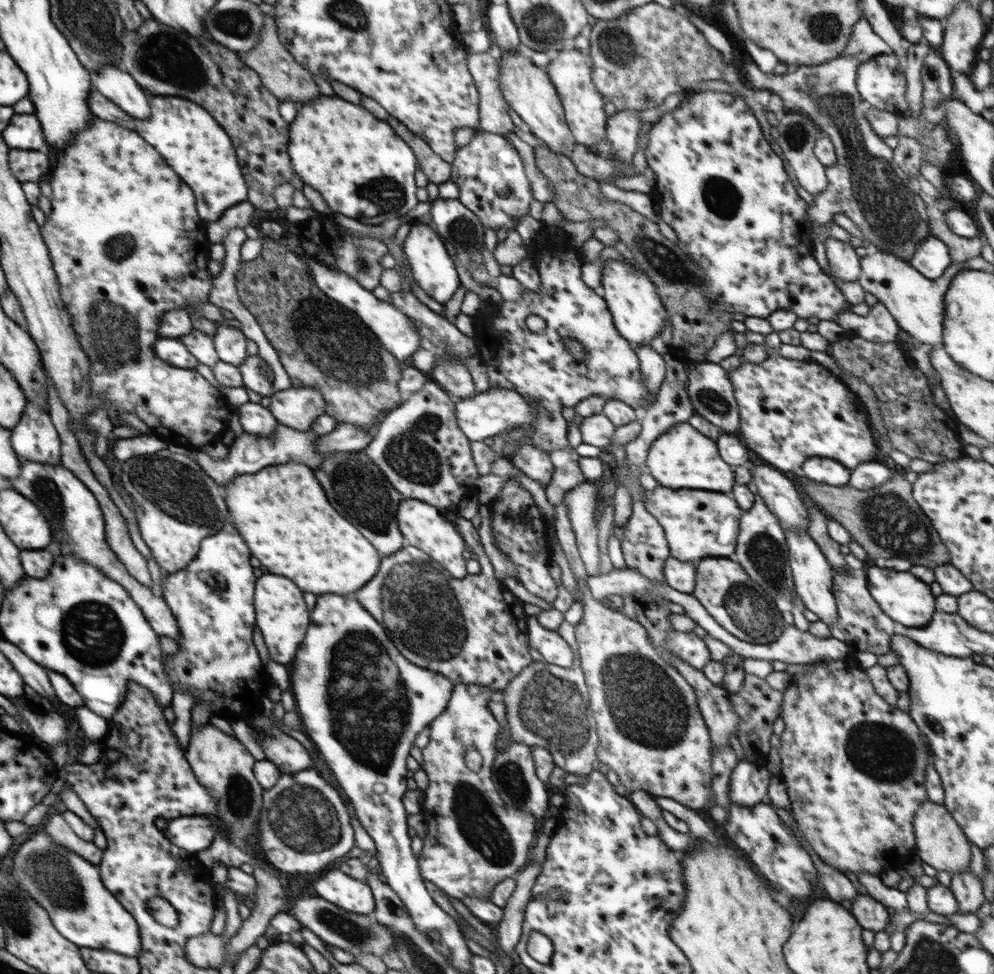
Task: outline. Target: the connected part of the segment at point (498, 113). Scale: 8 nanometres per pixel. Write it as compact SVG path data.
M489 52L467 55L468 70L479 92L479 125L477 130L506 136L514 128L509 107L499 85L498 60Z

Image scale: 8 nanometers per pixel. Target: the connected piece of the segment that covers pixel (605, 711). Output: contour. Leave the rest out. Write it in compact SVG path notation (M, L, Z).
M576 578L580 590L582 590L583 605L583 619L575 626L575 637L578 644L578 652L580 653L580 664L584 673L585 684L587 691L589 692L589 708L590 713L593 714L596 720L596 732L598 734L599 743L597 744L597 766L602 769L614 770L618 774L620 782L627 788L627 792L636 792L642 790L648 792L654 798L658 796L664 796L664 798L672 798L682 806L688 806L695 811L702 809L708 805L708 801L711 801L712 790L711 784L713 779L712 770L712 750L713 742L710 738L710 731L706 726L704 717L700 712L697 696L692 689L692 686L688 684L687 680L677 671L677 669L664 661L662 657L656 653L656 650L652 647L650 640L648 640L649 634L647 633L647 624L641 624L639 621L632 620L624 613L608 609L596 601L591 593L591 590L586 584L583 584L583 580Z

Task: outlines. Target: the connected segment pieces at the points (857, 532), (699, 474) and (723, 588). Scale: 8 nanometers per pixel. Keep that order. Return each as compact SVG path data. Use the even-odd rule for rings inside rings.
M894 472L888 483L870 490L856 490L851 485L829 486L804 480L804 492L828 516L839 522L851 534L851 539L862 546L870 560L904 558L912 564L935 569L950 560L932 521L914 500L912 486L900 472Z
M688 422L672 426L652 443L645 465L647 473L652 474L662 486L670 490L692 488L729 494L736 484L733 468L718 456L716 442L695 430Z
M709 557L699 560L695 569L696 584L692 595L722 628L736 638L750 644L770 644L789 626L774 600L737 562L728 557Z

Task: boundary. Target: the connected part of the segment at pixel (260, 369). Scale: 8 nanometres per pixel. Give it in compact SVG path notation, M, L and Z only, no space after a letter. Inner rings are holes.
M260 355L250 356L238 366L242 375L243 386L258 394L272 396L274 373L270 365Z

